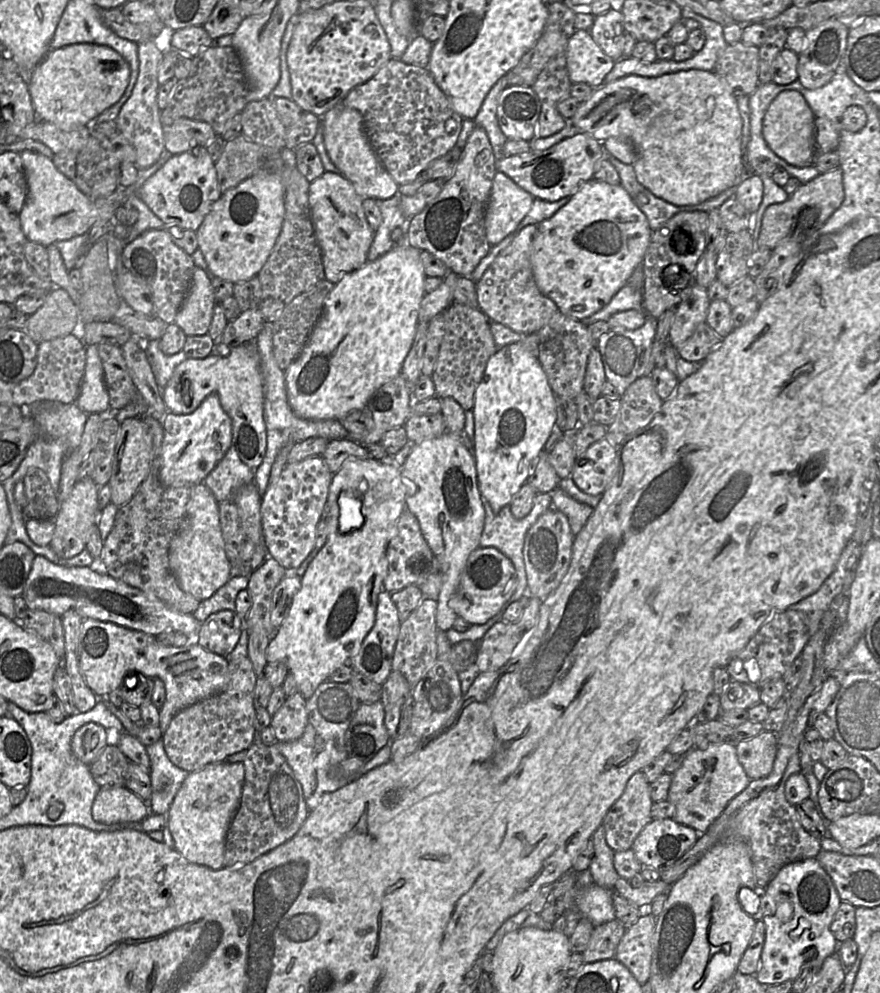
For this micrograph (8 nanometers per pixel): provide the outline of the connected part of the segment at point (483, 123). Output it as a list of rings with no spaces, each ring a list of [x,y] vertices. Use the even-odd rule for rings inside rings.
[[[504,75],[491,88],[473,120],[476,126],[480,126],[486,131],[496,159],[505,157],[503,147],[508,139],[502,132],[497,118],[498,97],[507,86],[507,76]]]

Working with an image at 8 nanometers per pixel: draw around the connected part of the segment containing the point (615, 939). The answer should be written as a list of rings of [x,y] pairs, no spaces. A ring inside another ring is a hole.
[[[618,919],[594,927],[587,948],[582,953],[584,963],[614,958],[627,926]]]

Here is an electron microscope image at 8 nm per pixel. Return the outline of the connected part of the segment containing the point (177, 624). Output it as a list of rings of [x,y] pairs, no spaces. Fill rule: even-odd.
[[[39,555],[33,560],[21,597],[29,609],[44,610],[58,616],[62,616],[68,610],[75,610],[83,618],[115,623],[153,636],[164,631],[176,631],[194,640],[201,626],[201,622],[193,614],[174,611],[157,597],[107,573],[94,571],[90,567],[54,564]]]

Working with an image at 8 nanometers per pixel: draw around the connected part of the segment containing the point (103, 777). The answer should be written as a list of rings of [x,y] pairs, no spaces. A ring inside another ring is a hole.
[[[107,745],[89,765],[95,782],[101,788],[125,787],[130,761],[115,745]]]

